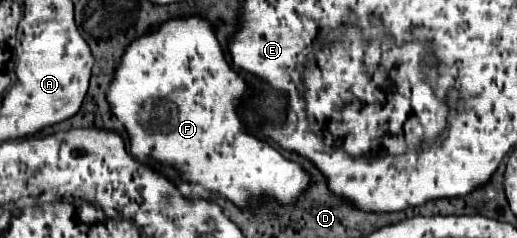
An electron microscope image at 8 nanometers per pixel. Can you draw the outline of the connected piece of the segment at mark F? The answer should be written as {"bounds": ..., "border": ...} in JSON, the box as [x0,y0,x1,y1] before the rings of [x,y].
{"bounds":[106,18,310,208],"border":[[[184,18],[164,22],[158,30],[136,38],[126,48],[106,98],[112,106],[112,114],[130,134],[134,156],[148,156],[166,162],[180,170],[188,182],[218,192],[240,208],[264,194],[272,196],[280,204],[292,204],[308,186],[310,176],[298,164],[286,160],[268,142],[262,142],[258,136],[246,132],[236,114],[236,104],[246,94],[250,94],[250,90],[224,60],[210,22],[202,18]]]}

